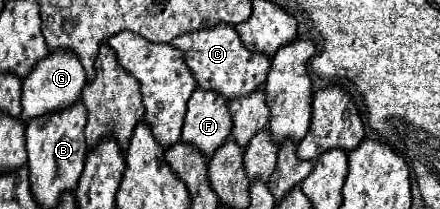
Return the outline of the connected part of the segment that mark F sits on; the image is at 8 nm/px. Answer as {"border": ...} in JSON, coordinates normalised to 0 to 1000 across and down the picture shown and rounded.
{"border":[[[445,426],[427,483],[414,608],[414,684],[441,694],[459,742],[477,751],[514,665],[523,665],[527,569],[518,493],[486,435]]]}

